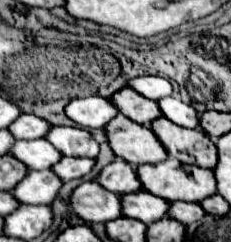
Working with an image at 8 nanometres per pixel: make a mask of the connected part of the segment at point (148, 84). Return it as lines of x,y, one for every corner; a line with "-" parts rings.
143,75
143,77
135,77
131,83
129,83
131,89
135,89
137,93
141,93
143,97
147,99
163,99
167,95
173,95
173,87
169,83
169,79
165,77
149,77
149,75

